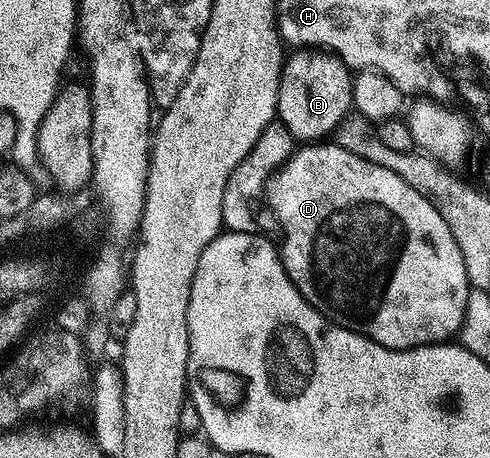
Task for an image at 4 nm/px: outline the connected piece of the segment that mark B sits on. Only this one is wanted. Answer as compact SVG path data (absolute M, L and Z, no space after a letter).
M300 48L289 53L284 59L284 69L280 72L280 87L278 88L278 104L276 113L283 129L292 133L293 139L308 144L313 140L323 139L331 135L337 123L352 109L352 83L354 74L343 60L323 48Z

